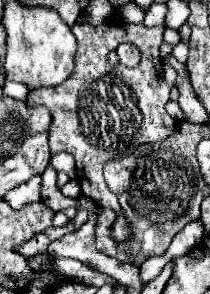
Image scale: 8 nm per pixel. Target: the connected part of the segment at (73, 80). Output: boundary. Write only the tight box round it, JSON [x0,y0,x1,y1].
[27,17,177,215]

